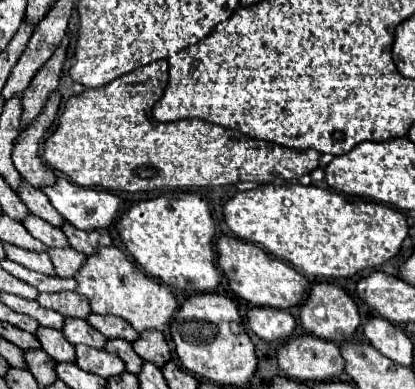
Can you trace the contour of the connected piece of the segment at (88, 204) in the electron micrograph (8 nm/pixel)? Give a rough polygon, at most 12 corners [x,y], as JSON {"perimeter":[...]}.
{"perimeter":[[68,179],[42,189],[82,231],[110,229],[124,201]]}

